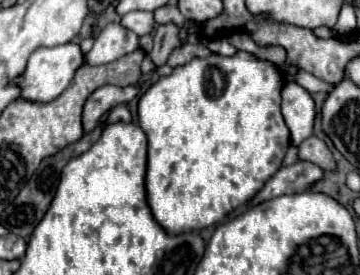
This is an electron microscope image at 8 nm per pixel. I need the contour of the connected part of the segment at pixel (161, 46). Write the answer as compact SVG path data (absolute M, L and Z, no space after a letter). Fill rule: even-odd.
M175 23L159 25L155 29L155 35L153 37L155 37L155 45L153 45L149 57L155 65L165 65L167 63L167 57L171 55L171 51L185 45L183 39L179 37L179 27Z

